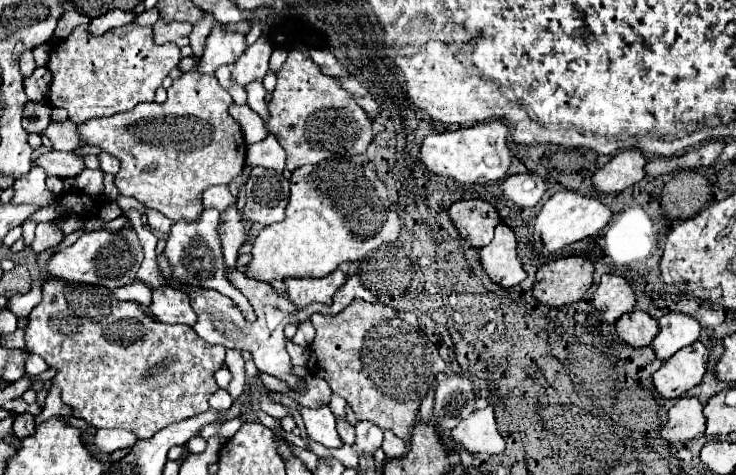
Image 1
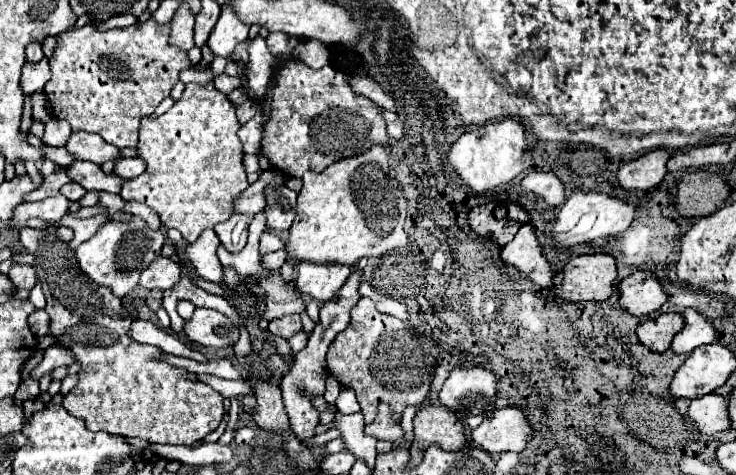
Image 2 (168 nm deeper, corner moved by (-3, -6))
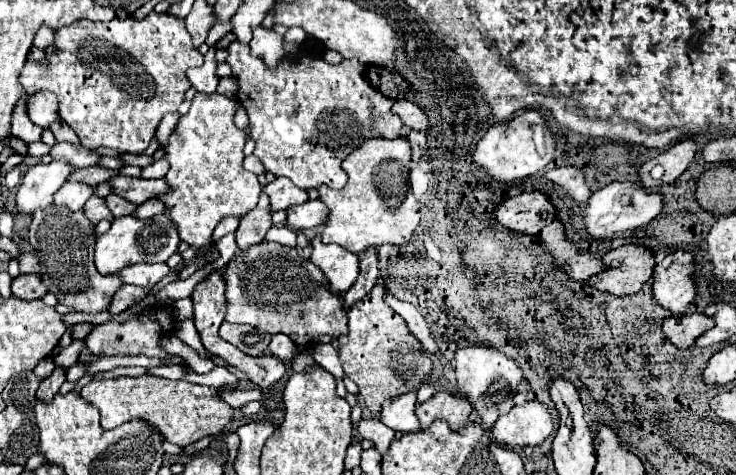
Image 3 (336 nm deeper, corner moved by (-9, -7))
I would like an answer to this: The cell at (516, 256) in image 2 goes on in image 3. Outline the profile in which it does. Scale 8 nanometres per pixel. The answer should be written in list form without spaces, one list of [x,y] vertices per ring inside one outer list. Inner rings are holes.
[[[554,220],[552,224],[548,224],[538,236],[542,240],[542,246],[552,252],[554,264],[564,268],[572,280],[588,280],[594,274],[600,274],[604,270],[602,258],[586,250],[578,250],[566,238],[564,224],[560,220]]]

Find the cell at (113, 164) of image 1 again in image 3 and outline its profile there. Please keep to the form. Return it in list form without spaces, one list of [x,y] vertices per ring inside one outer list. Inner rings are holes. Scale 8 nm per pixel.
[[[162,158],[162,160],[156,160],[152,166],[146,166],[142,168],[142,178],[164,178],[166,172],[168,172],[170,164]]]

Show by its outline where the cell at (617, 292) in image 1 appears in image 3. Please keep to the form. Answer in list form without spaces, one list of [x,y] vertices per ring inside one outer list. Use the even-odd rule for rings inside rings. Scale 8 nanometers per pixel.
[[[676,250],[654,268],[654,300],[674,314],[682,314],[696,298],[698,286],[692,280],[694,258]]]

